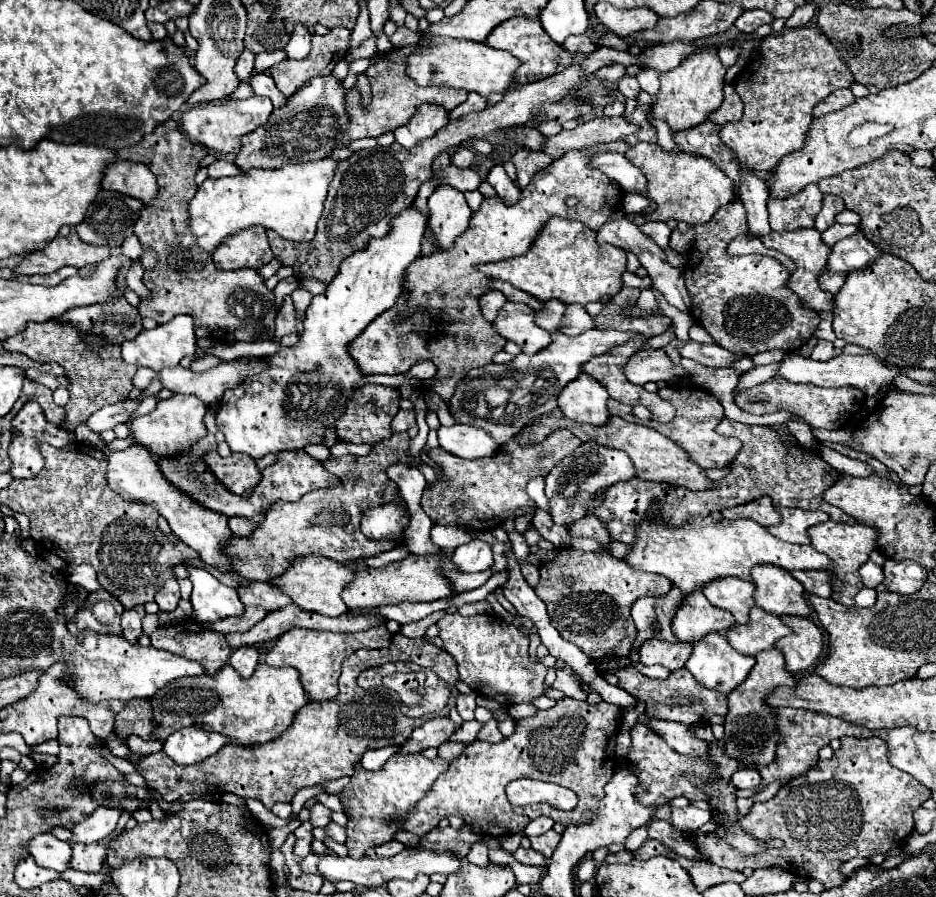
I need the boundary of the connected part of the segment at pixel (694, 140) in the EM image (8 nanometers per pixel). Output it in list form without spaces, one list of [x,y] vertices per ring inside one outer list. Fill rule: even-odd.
[[[703,121],[691,129],[685,131],[675,131],[673,141],[677,147],[689,155],[699,155],[707,157],[713,161],[729,179],[735,183],[735,201],[739,199],[739,185],[741,185],[741,175],[739,175],[739,163],[735,161],[735,153],[729,151],[729,147],[723,147],[719,139],[719,125],[711,121]]]

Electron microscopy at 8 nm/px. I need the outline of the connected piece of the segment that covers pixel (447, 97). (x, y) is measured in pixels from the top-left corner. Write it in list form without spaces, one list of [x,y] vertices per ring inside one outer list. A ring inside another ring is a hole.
[[[391,49],[387,53],[377,53],[371,57],[371,65],[365,71],[369,85],[371,85],[371,103],[369,103],[369,107],[363,107],[359,103],[358,100],[361,96],[357,88],[352,88],[345,95],[349,129],[343,133],[337,147],[343,147],[349,141],[355,141],[359,137],[361,139],[363,137],[379,137],[387,131],[395,131],[395,127],[401,127],[401,123],[407,123],[407,119],[411,119],[411,115],[415,113],[415,107],[419,103],[439,103],[447,111],[453,111],[457,105],[461,105],[467,99],[467,91],[459,91],[453,87],[419,87],[415,81],[407,79],[405,55],[407,53],[403,53],[403,49]],[[441,89],[445,89],[445,91],[441,91]]]

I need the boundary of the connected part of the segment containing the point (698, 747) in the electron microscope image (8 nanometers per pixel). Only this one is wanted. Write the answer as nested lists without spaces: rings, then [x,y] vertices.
[[[651,719],[647,721],[649,729],[653,733],[657,733],[659,737],[663,737],[669,747],[673,747],[675,751],[679,751],[681,755],[685,757],[701,757],[701,759],[707,759],[709,755],[709,743],[707,741],[701,741],[695,737],[693,729],[683,725],[683,723],[673,723],[673,721],[657,721],[657,719]]]

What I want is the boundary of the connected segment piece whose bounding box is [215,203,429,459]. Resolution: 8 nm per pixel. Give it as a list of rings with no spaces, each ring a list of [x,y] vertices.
[[[413,203],[391,219],[391,231],[385,237],[371,239],[365,249],[355,251],[353,255],[343,259],[335,279],[327,283],[325,293],[313,297],[305,317],[305,333],[299,343],[289,349],[283,347],[279,353],[267,357],[269,367],[265,371],[249,377],[239,387],[225,391],[215,419],[233,453],[245,453],[253,459],[261,459],[267,453],[277,453],[285,449],[295,451],[311,443],[321,443],[325,427],[337,423],[339,415],[343,415],[345,405],[353,395],[353,383],[363,377],[359,373],[359,367],[355,367],[355,361],[347,355],[347,343],[351,343],[351,339],[355,339],[355,335],[359,335],[375,317],[379,317],[383,311],[391,309],[397,303],[397,297],[403,289],[403,271],[409,263],[421,257],[421,239],[427,227],[427,219],[429,217]]]

